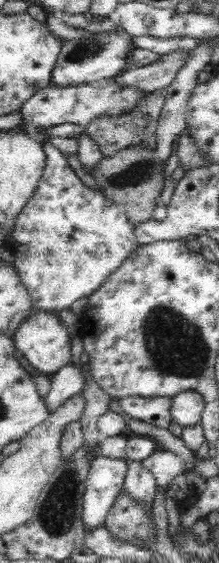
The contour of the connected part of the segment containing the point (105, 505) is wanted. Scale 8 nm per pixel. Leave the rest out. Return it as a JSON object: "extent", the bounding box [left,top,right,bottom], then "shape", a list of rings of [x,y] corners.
{"extent":[81,455,128,533],"shape":[[[97,455],[92,460],[83,494],[81,526],[82,533],[99,528],[104,524],[116,495],[124,488],[123,480],[128,464]]]}

